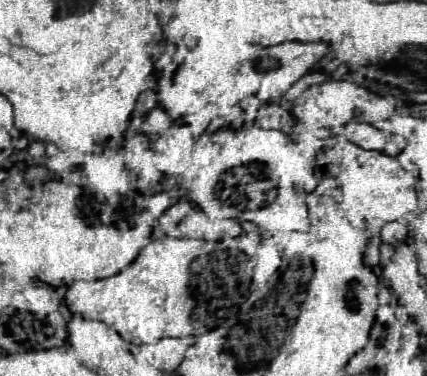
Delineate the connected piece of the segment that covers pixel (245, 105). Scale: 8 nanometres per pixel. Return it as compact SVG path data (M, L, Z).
M247 96L247 100L241 100L239 102L239 106L251 116L251 118L255 118L255 114L257 114L257 110L263 106L265 102L263 100L259 100L257 96Z

